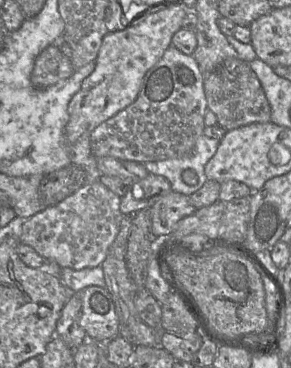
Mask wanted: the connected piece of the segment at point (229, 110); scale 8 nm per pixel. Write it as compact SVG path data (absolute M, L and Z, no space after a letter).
M238 58L223 61L214 71L204 76L204 93L208 109L217 117L217 123L226 131L233 130L253 123L267 123L271 121L271 108L265 96L262 85L249 62Z

